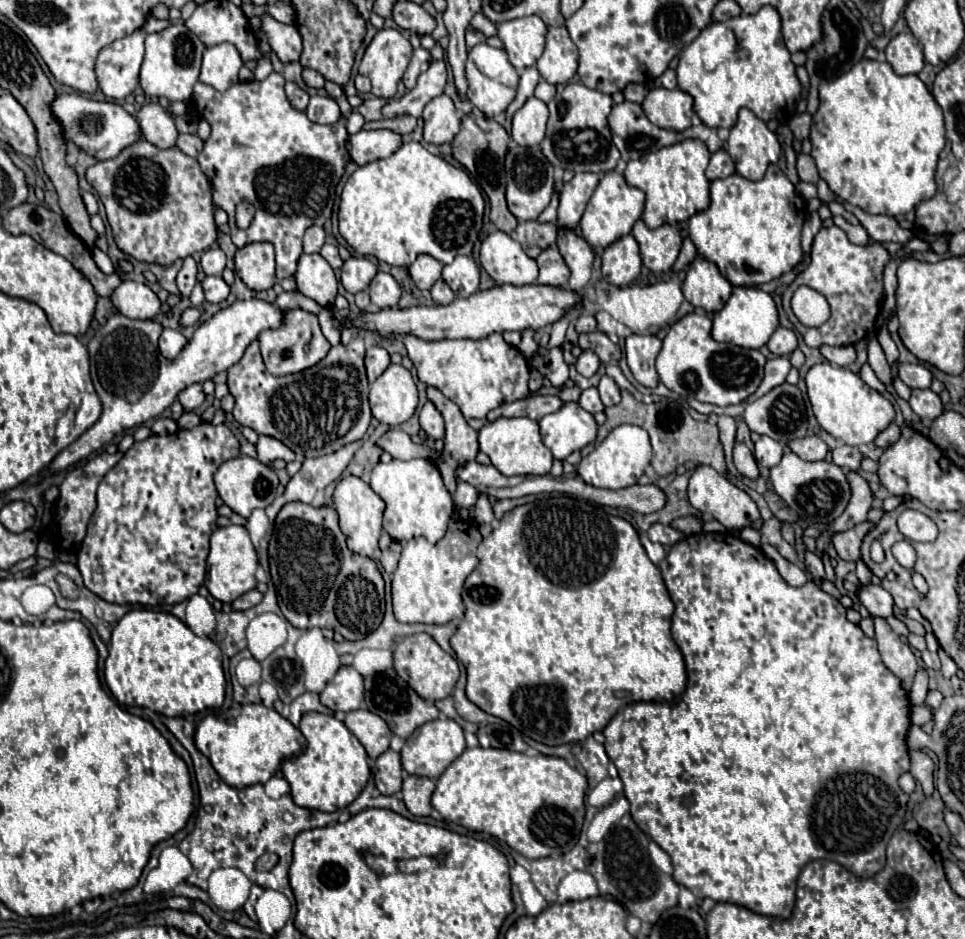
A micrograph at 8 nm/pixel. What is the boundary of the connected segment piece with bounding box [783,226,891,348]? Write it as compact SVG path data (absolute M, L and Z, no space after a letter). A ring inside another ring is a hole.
M829 226L819 230L811 246L811 264L783 292L783 308L789 316L789 322L799 330L807 346L819 348L821 344L829 344L829 346L857 344L869 332L875 330L875 320L881 312L881 300L883 300L883 268L889 260L891 256L881 242L869 242L867 246L857 246L849 242L845 230L841 230L839 226ZM801 284L821 292L831 306L831 318L819 328L803 326L791 312L789 300Z

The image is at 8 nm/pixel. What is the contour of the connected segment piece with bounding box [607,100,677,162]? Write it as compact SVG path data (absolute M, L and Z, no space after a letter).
M639 102L613 104L609 114L609 130L613 144L621 152L621 160L637 160L657 148L677 142L675 132L651 124Z

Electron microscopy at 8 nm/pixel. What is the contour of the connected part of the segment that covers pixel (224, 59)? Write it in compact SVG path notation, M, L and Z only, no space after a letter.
M229 42L211 46L203 52L203 66L199 80L223 92L235 82L239 82L239 68L243 66L241 54Z

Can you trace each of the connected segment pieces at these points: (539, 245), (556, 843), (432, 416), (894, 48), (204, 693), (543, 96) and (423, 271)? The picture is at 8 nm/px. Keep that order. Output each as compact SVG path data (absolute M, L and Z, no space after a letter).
M527 220L527 222L517 224L517 228L511 232L511 238L521 244L521 248L525 250L529 258L537 258L545 248L555 244L557 226Z
M467 748L455 762L451 762L451 766L437 778L437 788L433 792L433 808L449 822L457 822L457 824L463 824L475 832L487 832L503 842L507 842L513 850L517 850L519 854L523 854L525 858L547 858L551 854L565 854L569 852L577 840L579 840L579 834L581 834L581 826L583 826L583 820L585 820L585 792L587 792L587 778L575 770L573 766L569 766L563 758L557 758L557 756L543 756L543 754L537 754L537 756L527 756L527 754L521 754L521 752L513 752L513 750L497 750L497 748Z
M431 400L425 402L425 406L421 408L419 414L421 420L421 430L433 438L443 438L445 436L445 426L443 426L443 416L441 412L435 408L435 404Z
M897 34L887 44L885 56L897 74L919 74L925 66L923 48L913 34Z
M131 610L113 630L109 658L105 660L105 682L119 704L155 710L163 716L195 714L207 708L219 708L225 698L225 674L221 666L221 650L209 638L195 636L179 618L169 612Z
M539 80L537 90L535 90L535 96L537 96L539 100L543 100L543 102L549 102L549 100L555 96L555 86L549 84L549 82L545 82L545 80Z
M429 254L417 256L417 260L409 266L409 274L417 284L417 288L421 290L429 290L441 278L441 270L443 270L443 264Z

